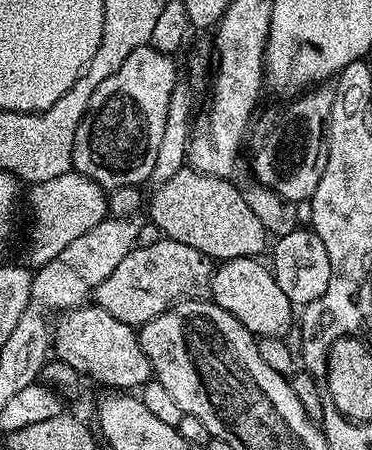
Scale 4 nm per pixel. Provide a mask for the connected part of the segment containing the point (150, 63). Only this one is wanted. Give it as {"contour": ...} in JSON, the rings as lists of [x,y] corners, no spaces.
{"contour":[[[145,45],[134,49],[118,73],[110,73],[90,97],[90,105],[74,135],[72,170],[94,181],[105,192],[123,186],[140,187],[152,178],[158,145],[166,130],[170,93],[174,93],[178,76],[173,56]]]}

